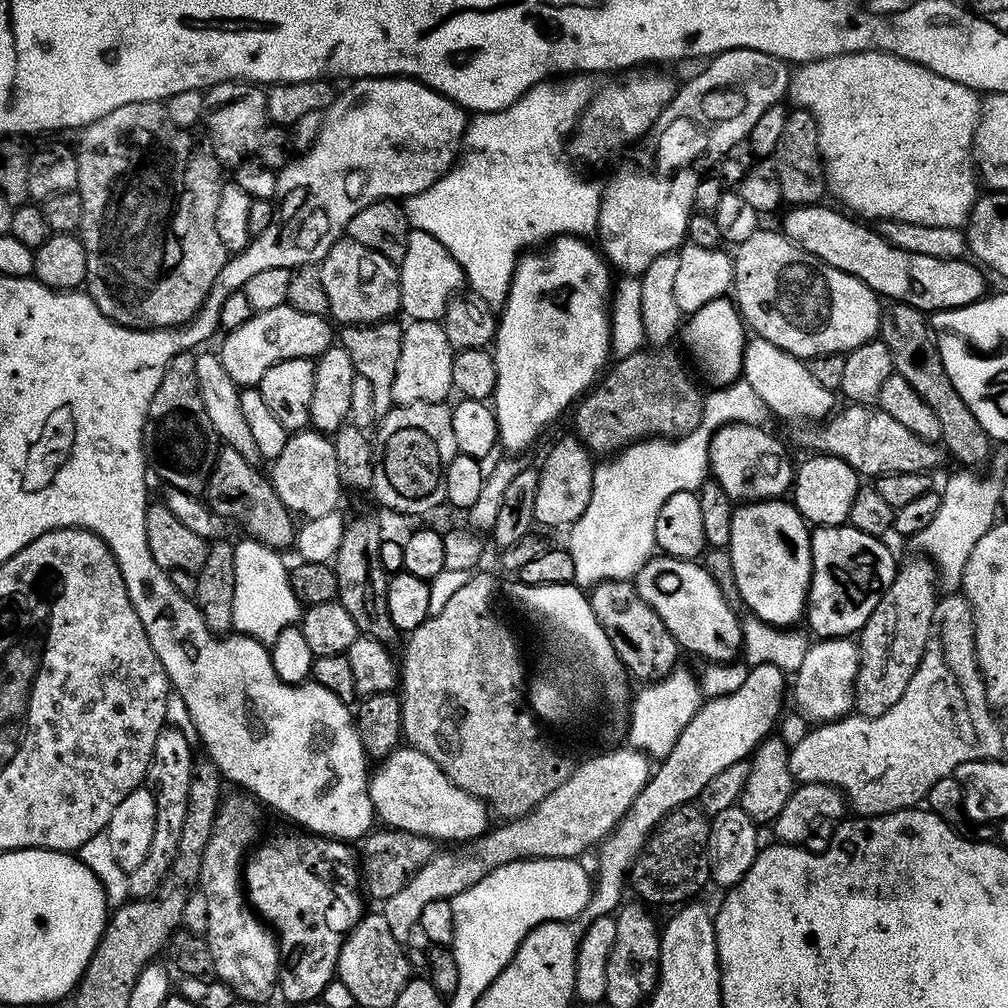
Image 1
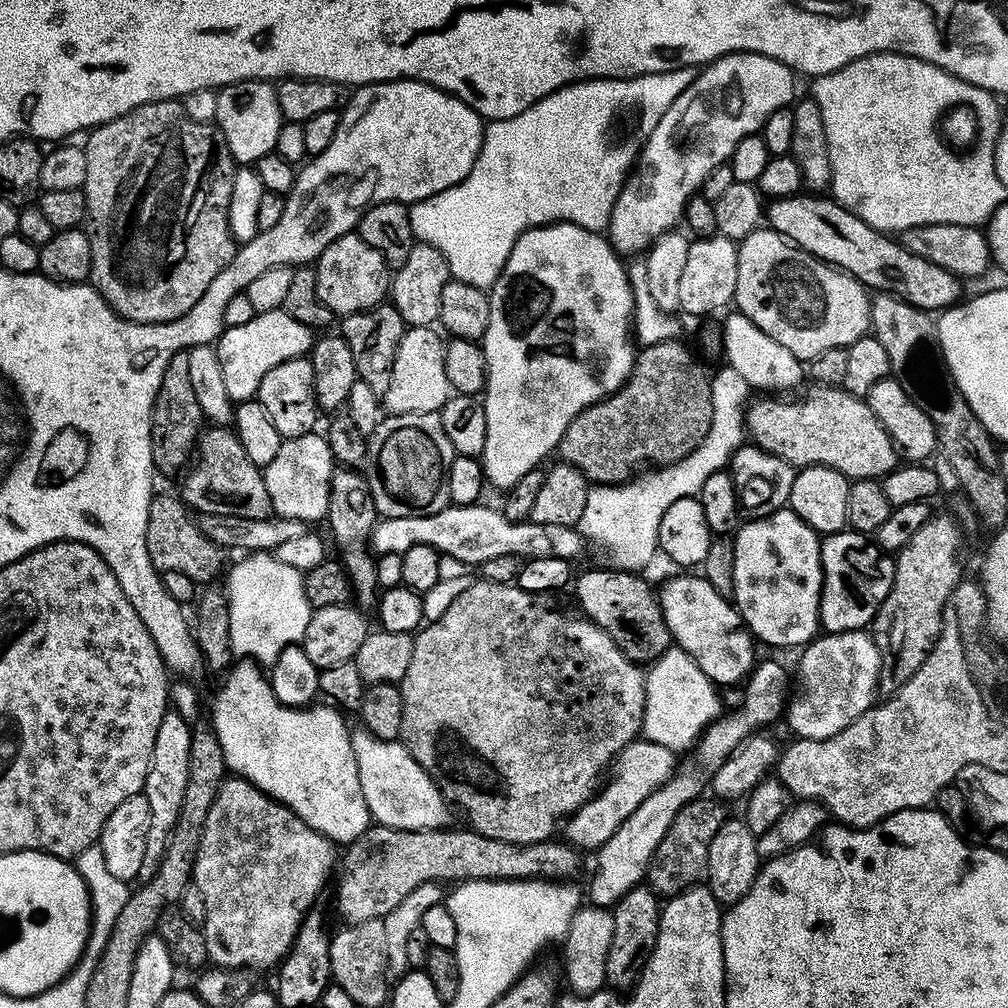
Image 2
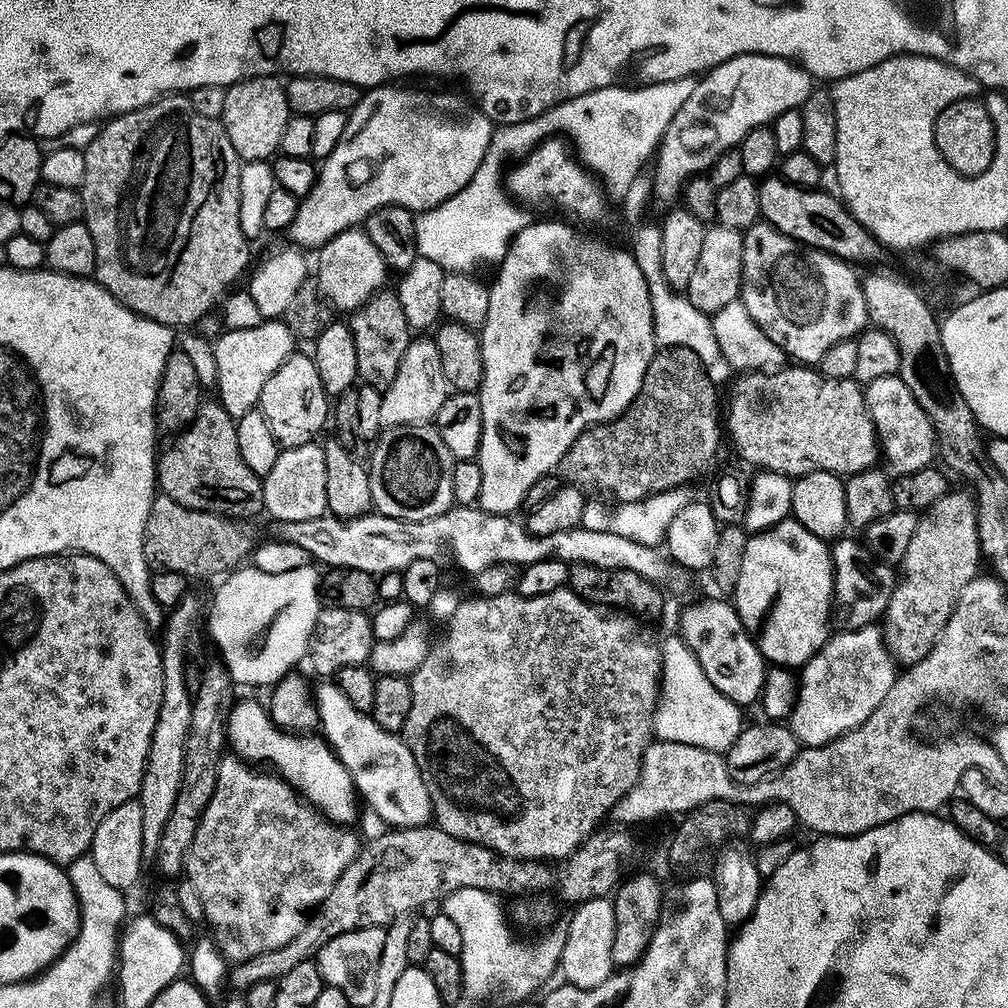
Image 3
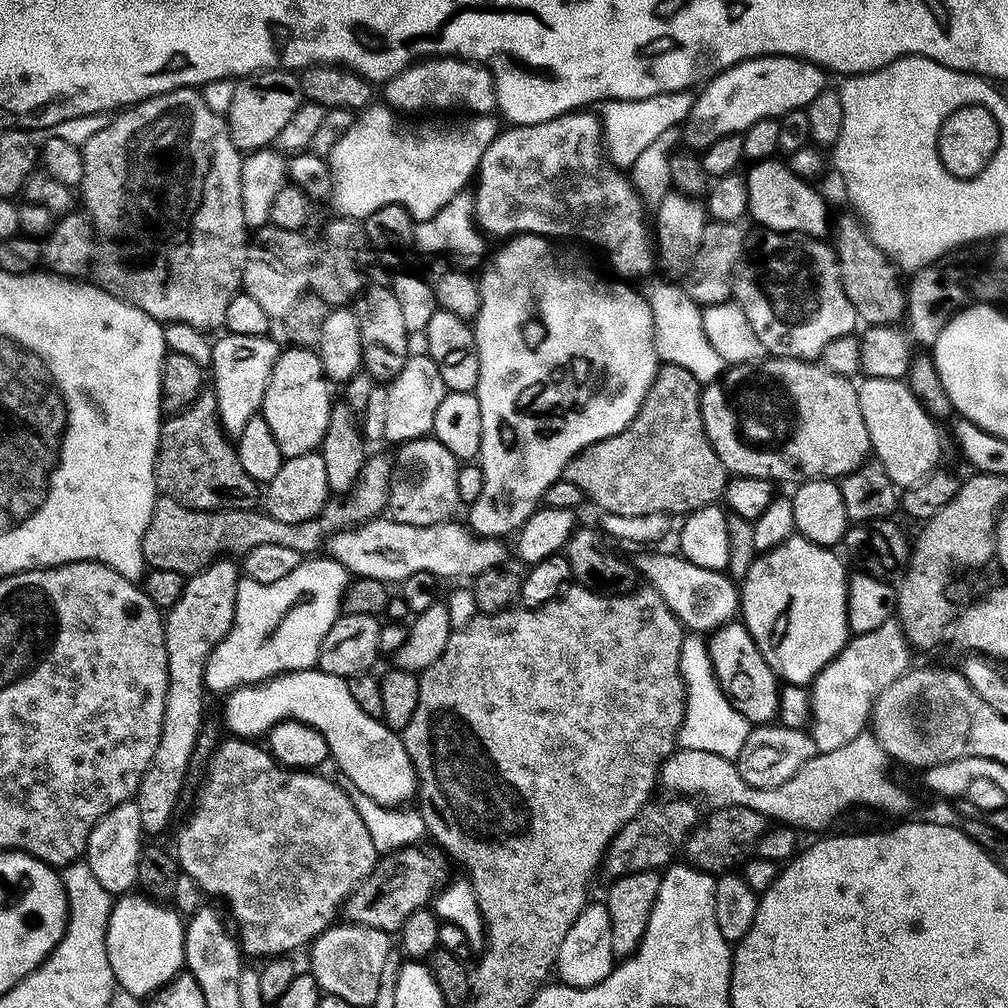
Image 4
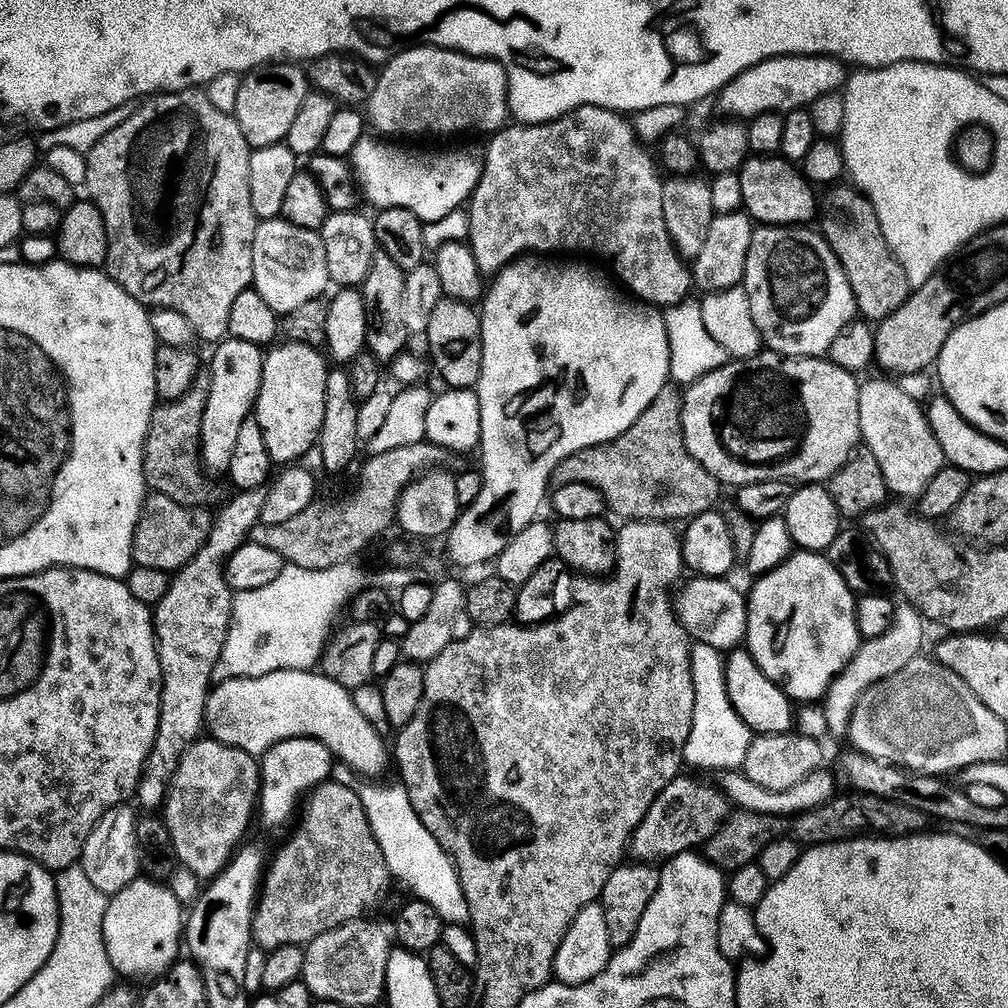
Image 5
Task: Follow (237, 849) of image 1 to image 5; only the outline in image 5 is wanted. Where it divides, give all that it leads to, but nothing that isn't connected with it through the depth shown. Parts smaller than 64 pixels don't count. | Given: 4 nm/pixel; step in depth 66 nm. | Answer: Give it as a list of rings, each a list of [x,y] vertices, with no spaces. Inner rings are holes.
[[[198,738],[194,741],[182,754],[174,770],[168,797],[162,805],[162,819],[170,830],[177,861],[201,878],[216,876],[228,867],[230,860],[227,855],[224,857],[224,852],[232,854],[241,847],[240,839],[252,824],[252,811],[255,813],[258,808],[261,783],[260,765],[253,753],[211,738]],[[328,778],[315,785],[306,799],[308,801],[300,812],[300,821],[292,837],[267,861],[253,914],[252,939],[255,947],[267,950],[287,944],[307,946],[324,932],[371,913],[368,911],[388,892],[390,873],[355,787],[351,783],[339,784]]]

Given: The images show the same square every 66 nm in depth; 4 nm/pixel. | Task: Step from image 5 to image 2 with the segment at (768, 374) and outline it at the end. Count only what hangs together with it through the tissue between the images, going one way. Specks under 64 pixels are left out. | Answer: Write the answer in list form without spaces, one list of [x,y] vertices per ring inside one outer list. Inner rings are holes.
[[[812,386],[805,396],[797,400],[788,398],[753,399],[746,408],[746,432],[751,443],[764,452],[782,458],[797,469],[808,468],[812,464],[830,466],[838,470],[849,481],[874,480],[882,478],[898,464],[898,449],[882,422],[870,410],[867,399],[855,396],[842,386]]]

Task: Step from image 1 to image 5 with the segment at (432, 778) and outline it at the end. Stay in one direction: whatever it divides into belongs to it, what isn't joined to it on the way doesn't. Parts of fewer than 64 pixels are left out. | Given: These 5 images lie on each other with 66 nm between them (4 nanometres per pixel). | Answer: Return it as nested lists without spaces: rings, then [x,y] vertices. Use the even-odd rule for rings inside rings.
[[[280,669],[260,677],[234,677],[209,691],[204,722],[211,739],[253,754],[262,754],[279,740],[311,736],[364,778],[380,778],[390,768],[385,737],[358,714],[352,693],[320,670]]]

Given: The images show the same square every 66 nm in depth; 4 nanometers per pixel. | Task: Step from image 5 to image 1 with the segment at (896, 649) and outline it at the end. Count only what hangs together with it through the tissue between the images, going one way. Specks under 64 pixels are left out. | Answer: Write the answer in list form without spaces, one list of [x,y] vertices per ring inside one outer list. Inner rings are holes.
[[[828,638],[811,643],[800,668],[794,673],[795,707],[814,722],[827,722],[849,715],[855,705],[855,684],[859,668],[859,645],[853,639]]]

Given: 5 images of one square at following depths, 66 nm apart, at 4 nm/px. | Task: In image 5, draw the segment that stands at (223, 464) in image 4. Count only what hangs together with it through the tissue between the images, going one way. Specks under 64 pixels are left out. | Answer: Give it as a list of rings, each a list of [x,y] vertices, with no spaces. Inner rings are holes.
[[[201,370],[182,398],[157,403],[150,412],[148,436],[142,445],[142,480],[152,492],[166,494],[179,504],[208,506],[216,496],[215,486],[204,477],[200,446],[202,412],[209,394],[210,378]]]

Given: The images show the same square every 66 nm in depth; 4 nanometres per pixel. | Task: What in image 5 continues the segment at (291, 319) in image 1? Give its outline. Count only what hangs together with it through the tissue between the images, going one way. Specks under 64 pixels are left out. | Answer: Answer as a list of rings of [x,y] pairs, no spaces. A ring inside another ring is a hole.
[[[231,338],[219,341],[213,348],[216,349],[212,352],[212,368],[210,367],[208,372],[210,394],[202,412],[200,446],[203,463],[209,469],[212,467],[214,471],[223,473],[230,462],[230,454],[234,454],[238,429],[245,418],[253,415],[256,407],[256,395],[262,382],[265,349],[254,342]]]

